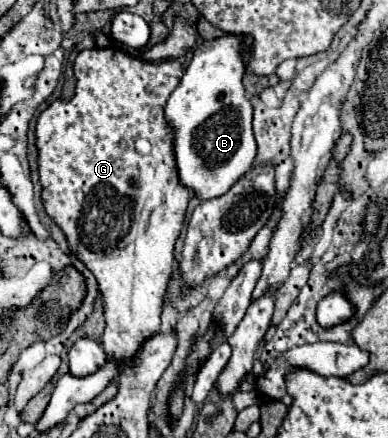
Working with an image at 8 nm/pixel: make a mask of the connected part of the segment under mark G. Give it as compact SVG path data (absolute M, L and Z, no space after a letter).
M87 48L81 50L75 58L75 76L77 76L77 90L75 96L69 102L53 102L45 112L41 112L37 120L37 148L39 148L39 176L41 176L41 186L43 186L43 204L47 214L61 226L61 230L67 236L69 250L77 254L79 260L87 264L87 268L95 274L99 282L99 290L105 300L105 320L107 328L103 334L103 350L107 358L115 358L119 362L119 374L129 366L139 350L143 348L143 342L151 338L151 334L159 332L159 322L161 322L161 310L163 310L163 294L167 288L167 282L171 278L171 272L175 268L175 258L173 258L173 246L175 240L181 234L183 222L185 222L185 210L189 204L189 190L179 182L177 166L175 166L175 150L173 150L173 130L169 122L165 120L165 104L171 92L175 90L175 84L179 84L183 76L183 66L179 60L163 60L163 62L147 62L133 58L121 50L115 48Z

